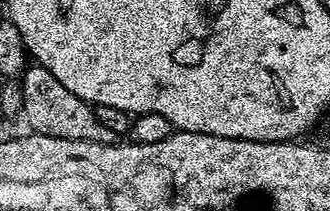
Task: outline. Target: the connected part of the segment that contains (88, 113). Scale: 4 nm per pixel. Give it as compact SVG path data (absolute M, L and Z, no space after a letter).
M37 65L27 66L20 76L22 83L22 115L31 132L48 137L64 137L68 141L92 141L112 143L116 136L97 117L95 108L86 103L76 93L68 93L48 69Z

